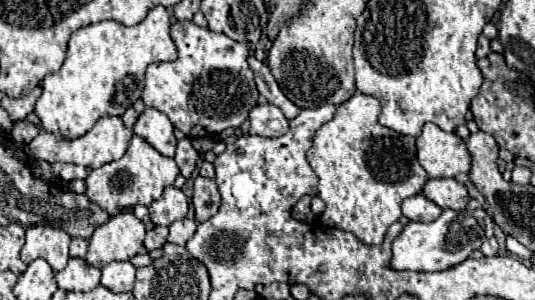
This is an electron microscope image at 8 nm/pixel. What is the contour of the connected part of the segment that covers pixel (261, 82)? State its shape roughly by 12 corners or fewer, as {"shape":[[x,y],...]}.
{"shape":[[256,63],[256,87],[286,119],[300,109],[278,87],[266,63]]}

